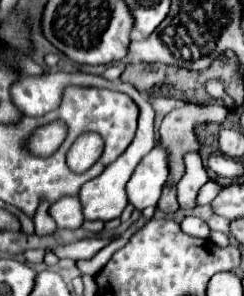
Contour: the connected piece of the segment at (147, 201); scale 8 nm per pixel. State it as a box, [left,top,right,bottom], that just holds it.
[127,144,167,210]

